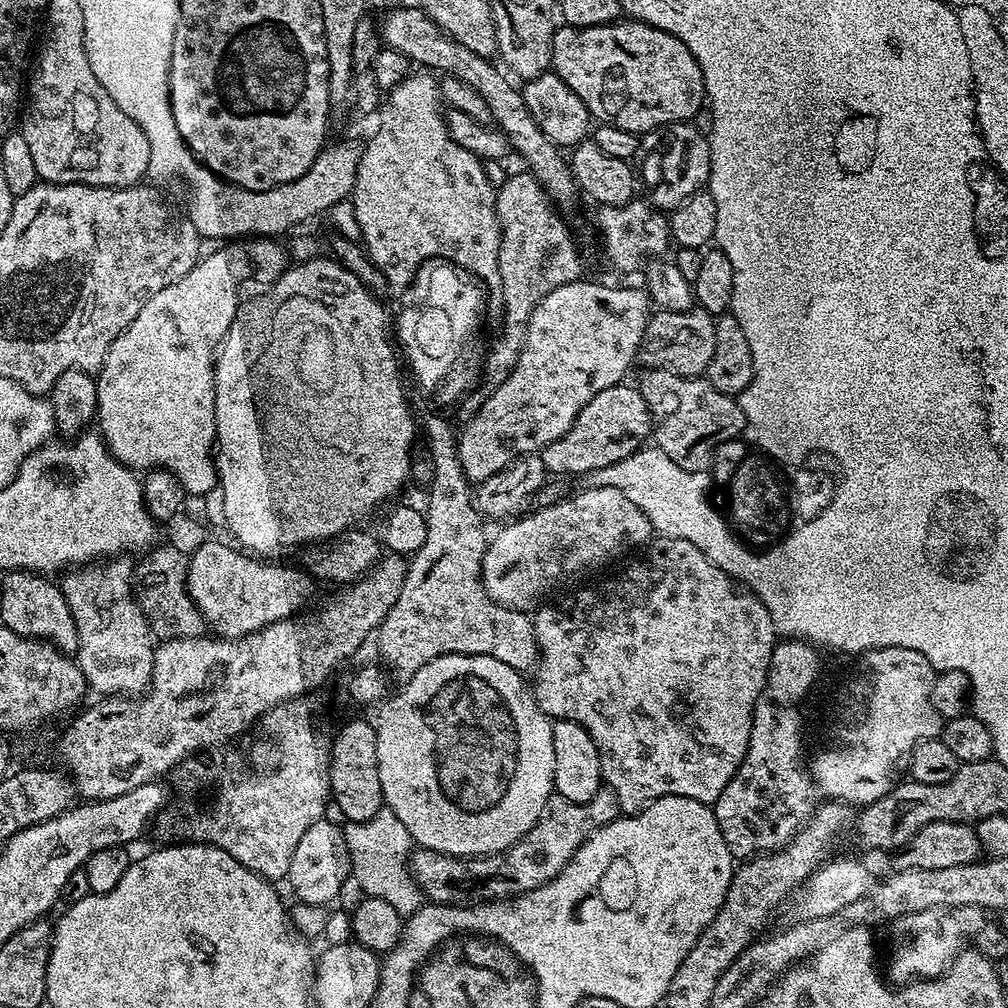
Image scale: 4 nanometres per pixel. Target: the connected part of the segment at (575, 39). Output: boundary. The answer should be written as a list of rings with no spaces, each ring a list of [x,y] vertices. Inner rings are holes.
[[[621,18],[611,24],[590,26],[589,28],[557,27],[555,34],[552,36],[552,68],[556,75],[562,78],[562,82],[566,82],[566,86],[570,86],[570,90],[574,90],[574,94],[578,94],[578,98],[582,98],[582,102],[586,102],[589,113],[599,123],[613,124],[622,130],[630,130],[637,134],[647,134],[670,124],[691,121],[696,113],[700,111],[706,100],[706,85],[702,78],[700,62],[694,58],[694,54],[684,45],[683,39],[674,34],[670,34],[665,29],[655,28],[651,22],[645,22],[635,18]]]

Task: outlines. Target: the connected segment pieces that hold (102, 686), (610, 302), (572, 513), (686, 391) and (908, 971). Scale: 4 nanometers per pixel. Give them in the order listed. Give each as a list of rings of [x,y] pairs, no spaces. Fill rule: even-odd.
[[[108,558],[108,559],[105,559],[103,562],[89,562],[83,566],[73,567],[71,570],[65,571],[63,573],[63,576],[65,575],[64,580],[62,579],[62,587],[64,589],[64,597],[66,598],[66,602],[70,606],[70,614],[74,618],[74,626],[78,630],[78,646],[80,648],[77,652],[75,652],[74,656],[75,656],[75,659],[79,663],[80,669],[82,670],[82,674],[84,675],[84,679],[88,681],[89,685],[91,685],[91,687],[93,689],[97,688],[97,690],[100,691],[100,694],[140,694],[140,693],[143,693],[145,691],[145,689],[147,689],[149,687],[149,685],[151,685],[151,683],[152,683],[152,663],[154,662],[154,643],[152,644],[152,640],[154,641],[154,633],[152,630],[152,626],[151,626],[149,617],[147,617],[147,618],[144,617],[143,610],[140,609],[139,606],[136,605],[134,601],[132,601],[132,580],[133,580],[133,584],[134,584],[134,564],[133,564],[133,561],[130,562],[130,561],[124,560],[124,559],[128,559],[128,558]]]
[[[581,278],[574,281],[573,284],[558,286],[554,290],[550,290],[550,294],[546,294],[546,298],[542,298],[542,302],[538,302],[534,314],[528,320],[528,333],[526,334],[524,345],[520,351],[520,357],[510,374],[510,378],[506,378],[506,382],[502,382],[502,386],[498,386],[498,390],[494,390],[494,394],[486,397],[482,402],[479,412],[469,419],[472,421],[465,428],[461,427],[459,429],[460,461],[462,462],[462,470],[466,474],[469,484],[473,486],[478,485],[486,478],[490,478],[490,474],[498,474],[498,470],[502,470],[508,463],[516,459],[517,456],[539,453],[550,442],[554,442],[560,438],[570,428],[578,418],[582,406],[586,406],[586,402],[590,402],[590,398],[594,393],[601,392],[607,388],[613,388],[615,384],[621,383],[625,379],[624,375],[627,374],[628,367],[632,364],[632,359],[635,356],[637,359],[640,342],[644,339],[644,328],[650,319],[648,308],[650,309],[649,295],[640,286],[639,288],[611,288],[608,284],[591,284],[587,278]]]
[[[588,486],[585,489],[585,492],[580,492],[569,500],[557,499],[547,506],[537,507],[537,512],[532,512],[529,516],[524,514],[505,523],[505,528],[493,540],[491,537],[487,541],[480,563],[480,582],[484,585],[484,592],[495,604],[504,608],[535,609],[541,593],[549,589],[556,576],[564,576],[564,572],[572,572],[572,568],[580,568],[580,564],[588,564],[588,560],[611,561],[615,552],[623,553],[636,547],[636,543],[632,541],[634,502],[630,502],[626,494],[613,488]]]
[[[654,368],[645,373],[638,382],[638,389],[652,416],[650,436],[655,447],[674,463],[687,465],[687,460],[707,440],[735,440],[745,431],[746,413],[740,408],[739,399],[714,390],[707,379],[679,376],[664,368]]]
[[[974,905],[934,906],[897,917],[893,923],[895,944],[887,979],[893,985],[903,986],[921,978],[943,976],[967,947],[966,942],[969,943],[985,923],[985,911]]]

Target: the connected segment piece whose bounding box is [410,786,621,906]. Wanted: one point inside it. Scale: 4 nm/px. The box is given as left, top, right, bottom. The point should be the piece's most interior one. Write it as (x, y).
(563, 828)

